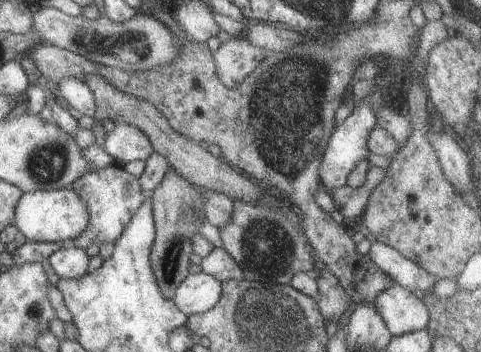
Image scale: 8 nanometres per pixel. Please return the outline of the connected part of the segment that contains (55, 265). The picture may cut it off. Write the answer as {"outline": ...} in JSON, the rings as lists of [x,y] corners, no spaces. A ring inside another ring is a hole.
{"outline":[[[64,242],[63,248],[50,255],[47,263],[58,277],[71,280],[81,278],[88,272],[89,257],[83,249]]]}

